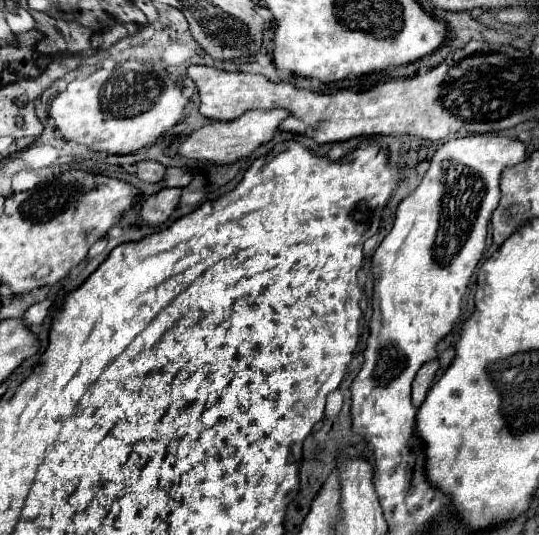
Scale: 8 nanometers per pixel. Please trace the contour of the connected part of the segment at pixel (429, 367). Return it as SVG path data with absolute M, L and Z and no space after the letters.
M428 362L418 370L418 374L412 382L412 404L414 406L420 406L424 402L430 386L432 386L436 370L438 370L438 362Z

